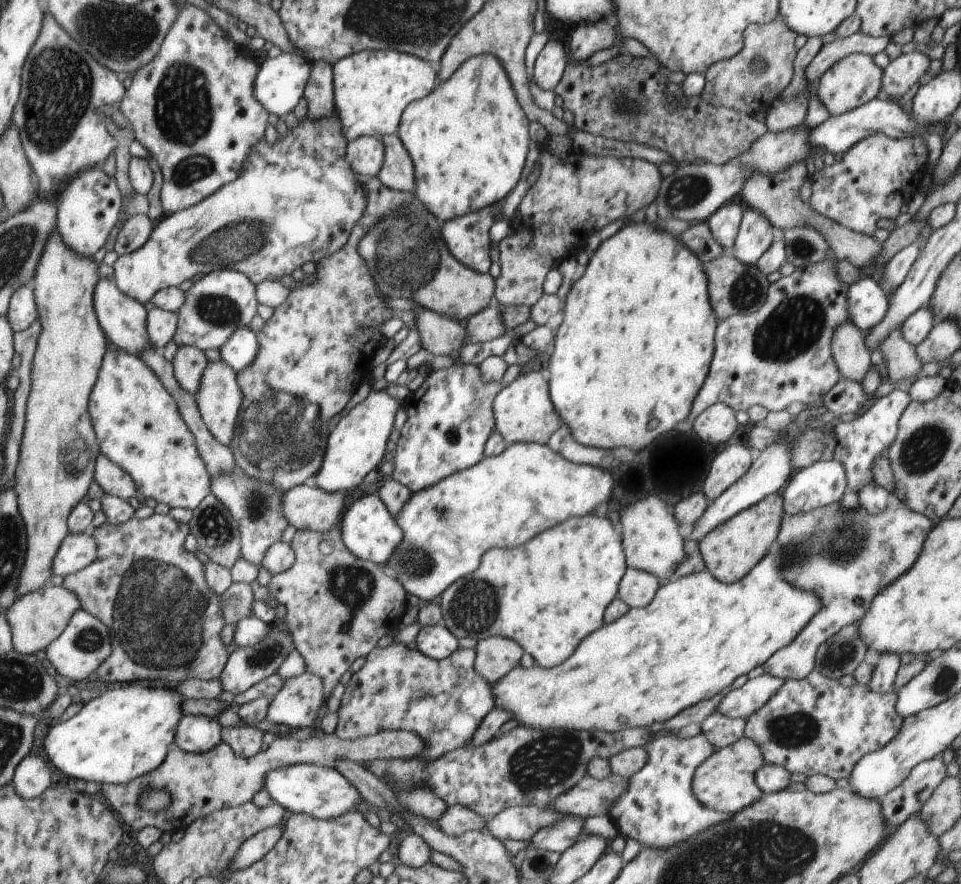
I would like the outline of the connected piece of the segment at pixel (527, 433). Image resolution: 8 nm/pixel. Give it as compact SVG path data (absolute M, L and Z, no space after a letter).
M530 371L518 376L509 386L498 392L493 400L493 413L495 430L507 445L514 443L546 445L562 423L549 395L549 382L544 380L539 371Z

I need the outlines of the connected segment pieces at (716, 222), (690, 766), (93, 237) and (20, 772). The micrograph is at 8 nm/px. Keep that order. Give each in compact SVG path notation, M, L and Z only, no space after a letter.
M732 200L730 204L724 204L708 217L712 236L724 248L725 253L728 253L734 244L743 214L744 210L738 200Z
M673 732L653 738L644 750L648 752L648 762L630 777L628 788L612 804L608 814L621 836L638 840L647 849L668 850L710 826L730 820L729 813L706 808L692 792L696 768L715 751L704 734L680 740Z
M102 166L80 171L74 179L65 183L56 201L56 232L63 237L64 244L68 244L68 248L72 248L78 256L98 254L118 220L120 196L116 182L104 174Z
M31 754L15 771L15 790L26 800L38 798L52 784L52 770L42 756Z

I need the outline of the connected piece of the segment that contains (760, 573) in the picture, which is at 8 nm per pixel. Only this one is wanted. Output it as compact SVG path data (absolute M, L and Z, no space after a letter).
M776 547L769 552L742 580L734 584L726 584L716 580L704 569L691 575L680 578L672 578L667 584L660 585L654 595L654 600L644 608L631 608L624 616L611 623L604 623L602 628L592 632L582 640L572 656L568 656L564 662L552 667L542 668L534 664L530 668L516 665L506 676L492 685L492 696L494 696L494 708L500 708L512 716L520 726L531 728L532 730L569 730L569 731L600 731L600 732L620 732L627 728L649 727L654 722L668 722L670 718L676 716L686 708L698 704L702 700L712 698L716 694L725 694L730 688L730 684L742 676L754 670L756 666L764 664L775 652L788 646L792 640L800 634L800 630L812 620L812 616L822 608L820 596L816 592L806 592L800 590L784 580L784 564L788 564L787 552L780 552Z

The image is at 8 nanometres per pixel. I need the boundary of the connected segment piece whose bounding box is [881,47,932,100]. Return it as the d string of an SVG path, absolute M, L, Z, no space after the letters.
M916 47L912 52L902 53L896 60L891 60L888 66L883 70L881 95L885 98L890 98L890 100L898 100L900 96L904 96L914 84L922 82L920 78L927 72L931 59L932 58L926 56L924 51L920 51L920 49Z

